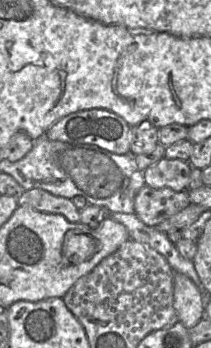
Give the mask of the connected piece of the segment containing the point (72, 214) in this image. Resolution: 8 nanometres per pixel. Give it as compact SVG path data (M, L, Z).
M43 189L23 191L17 200L19 206L32 207L40 212L61 214L72 223L80 222L80 210L71 199L53 195Z

